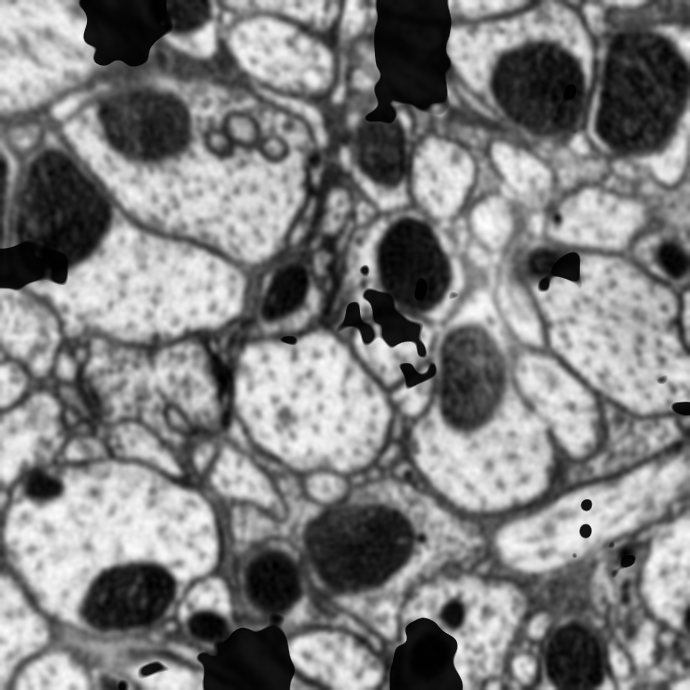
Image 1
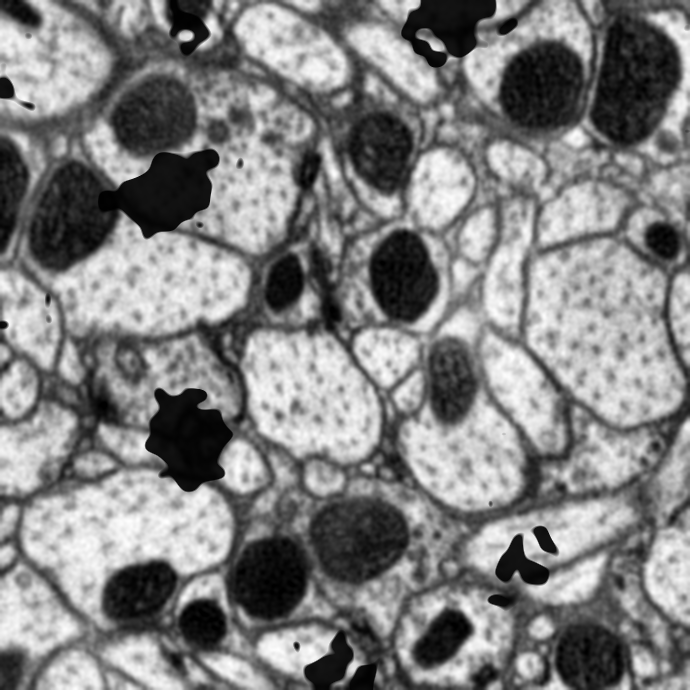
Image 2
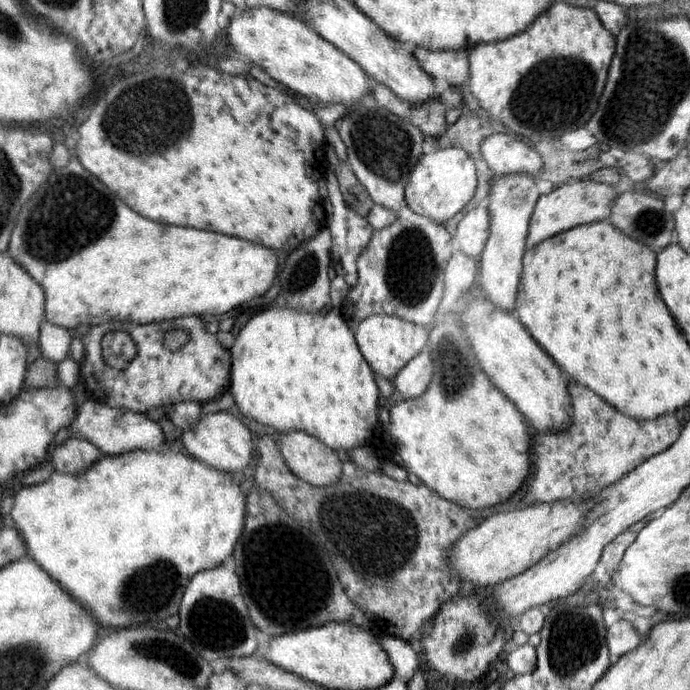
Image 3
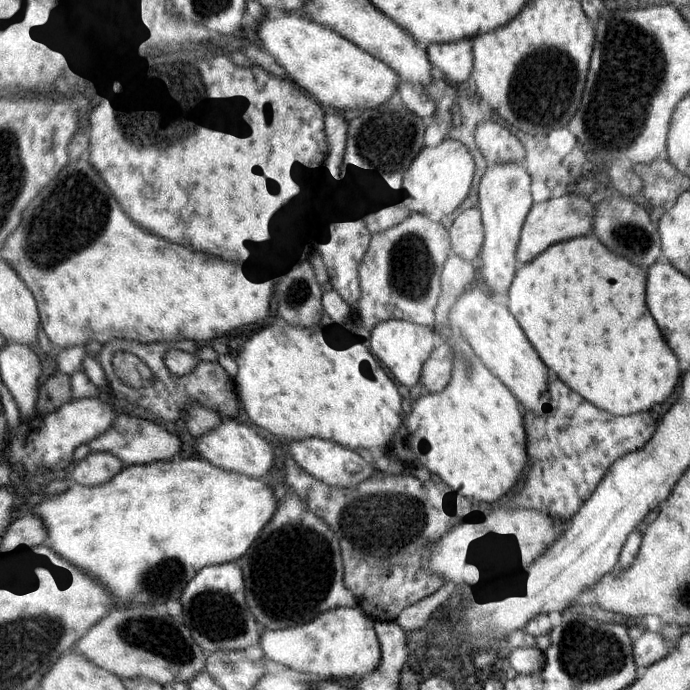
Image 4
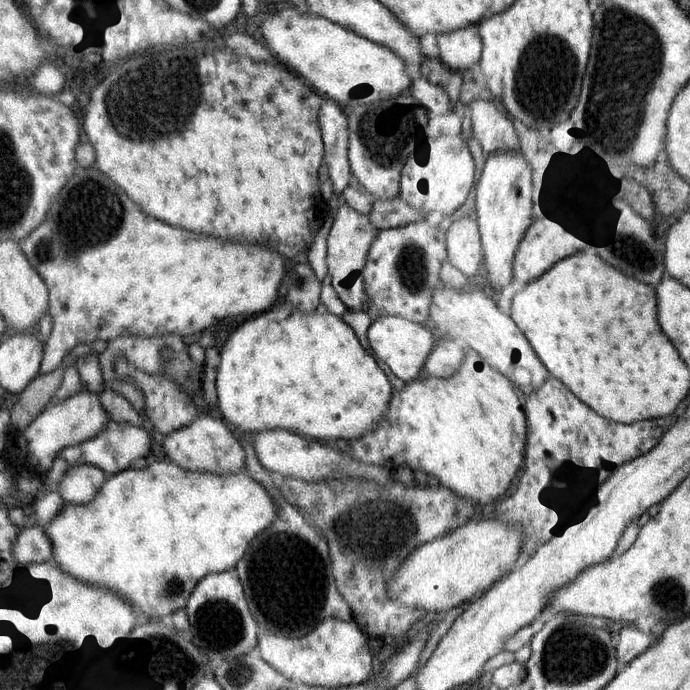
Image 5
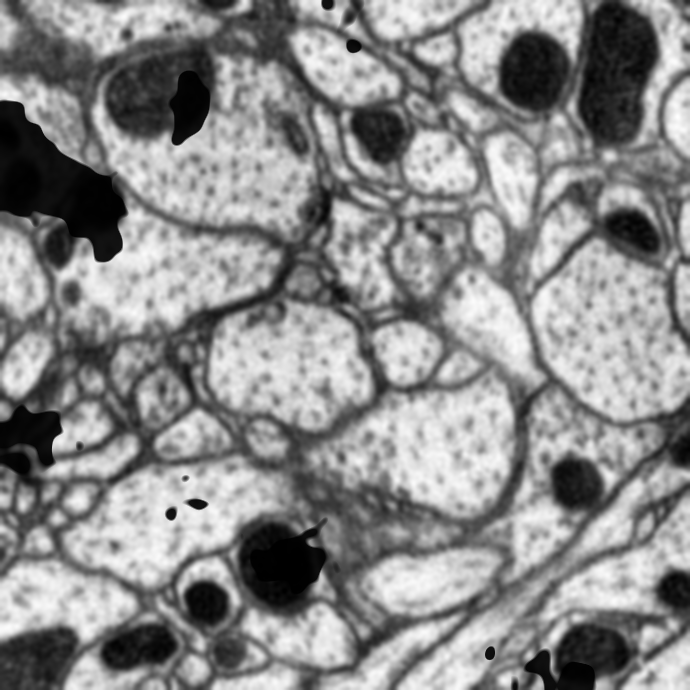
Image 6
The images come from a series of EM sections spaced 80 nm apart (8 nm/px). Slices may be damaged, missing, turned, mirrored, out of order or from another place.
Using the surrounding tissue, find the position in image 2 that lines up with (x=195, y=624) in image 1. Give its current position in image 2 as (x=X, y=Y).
(x=191, y=619)

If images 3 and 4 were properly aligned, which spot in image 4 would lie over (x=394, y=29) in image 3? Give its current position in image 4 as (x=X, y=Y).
(x=408, y=23)

